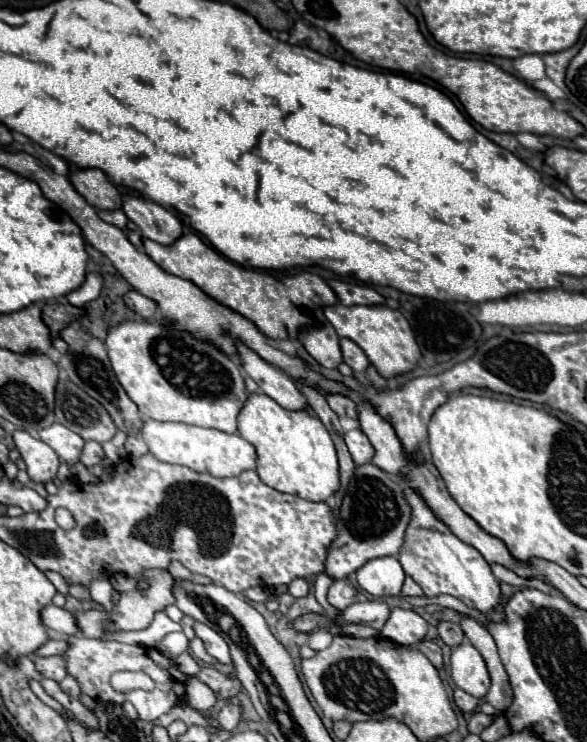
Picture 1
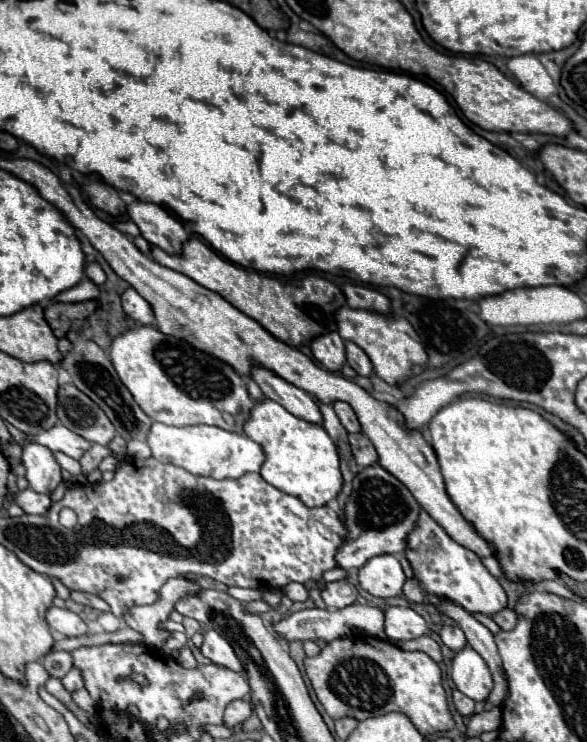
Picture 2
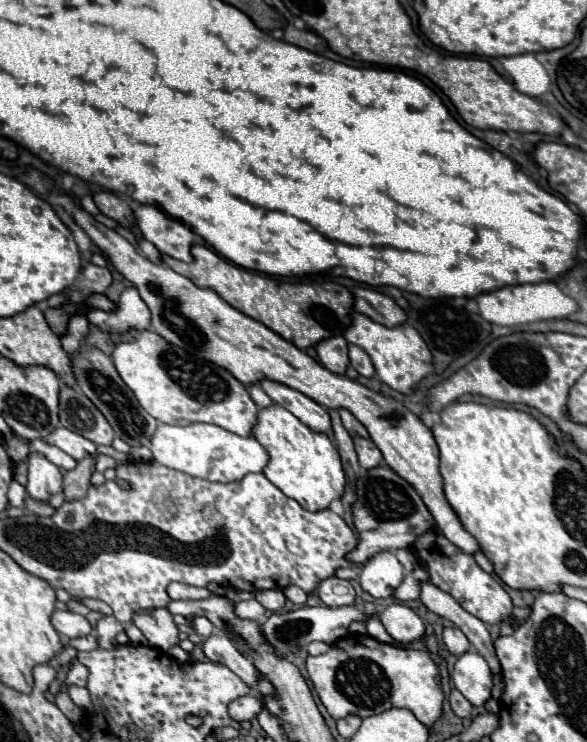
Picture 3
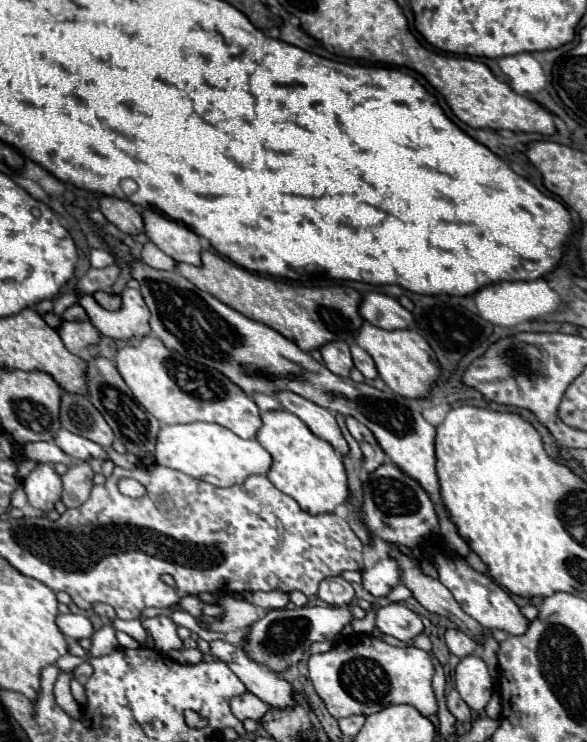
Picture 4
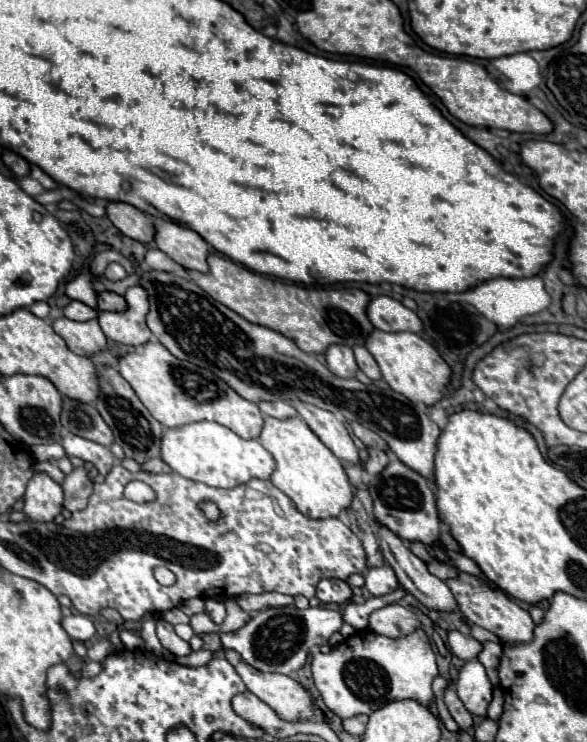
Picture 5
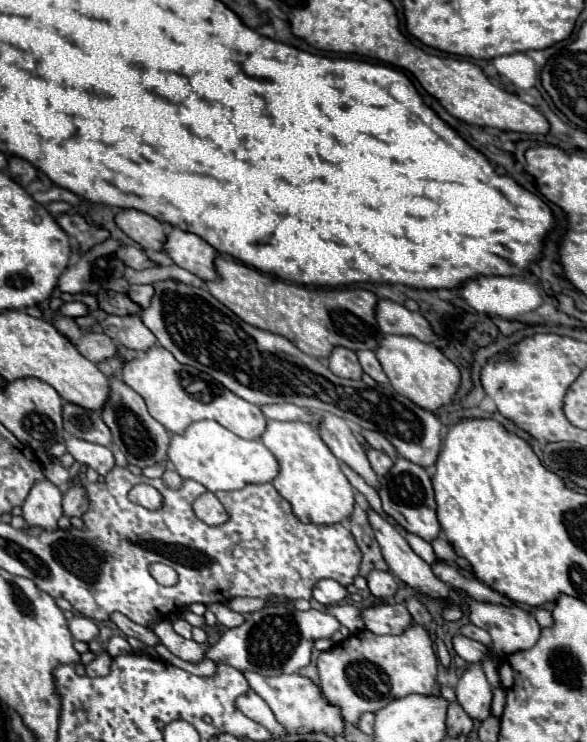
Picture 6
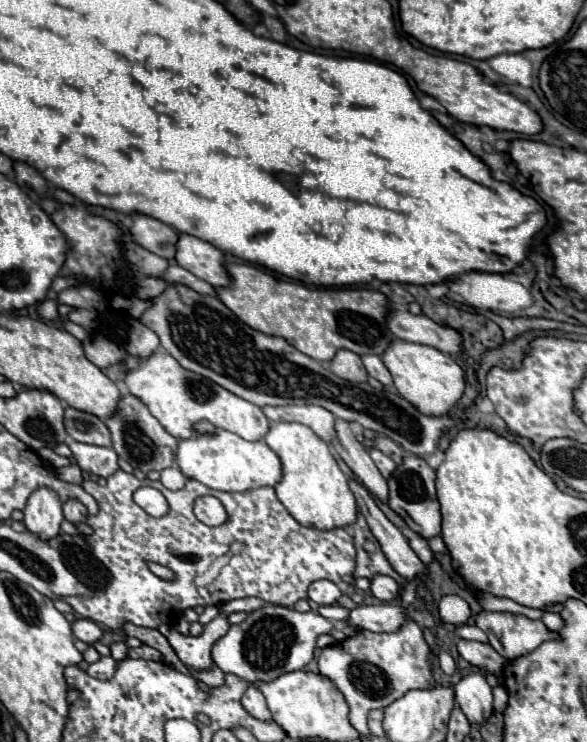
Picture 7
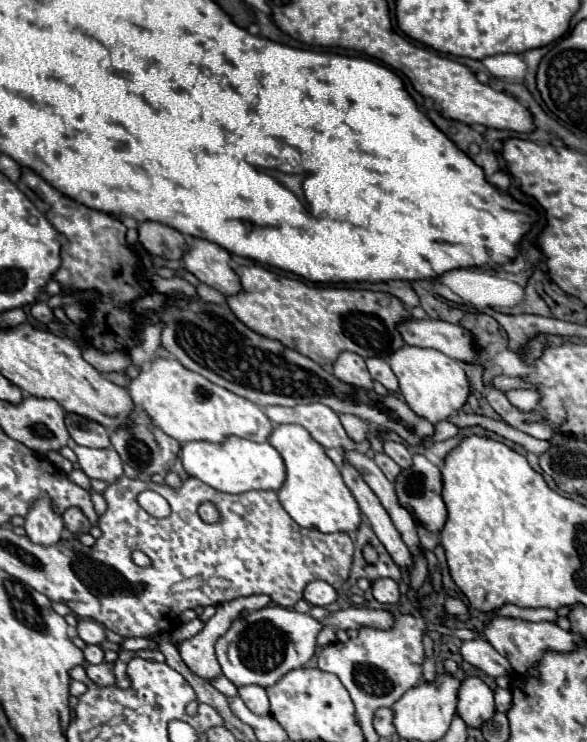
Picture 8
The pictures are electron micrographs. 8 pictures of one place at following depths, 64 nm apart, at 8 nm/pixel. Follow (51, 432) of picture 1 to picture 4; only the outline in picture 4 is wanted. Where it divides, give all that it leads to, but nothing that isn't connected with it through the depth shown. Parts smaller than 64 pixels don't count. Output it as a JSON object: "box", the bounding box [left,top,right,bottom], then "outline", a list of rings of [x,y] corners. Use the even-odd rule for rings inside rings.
{"box":[54,428,114,478],"outline":[[[60,428],[54,436],[54,442],[68,454],[72,456],[74,460],[92,460],[92,458],[104,458],[104,476],[108,478],[114,470],[114,464],[108,460],[108,454],[102,450],[102,446],[98,446],[96,442],[84,438],[84,436],[78,436],[78,434],[72,434],[64,428]]]}

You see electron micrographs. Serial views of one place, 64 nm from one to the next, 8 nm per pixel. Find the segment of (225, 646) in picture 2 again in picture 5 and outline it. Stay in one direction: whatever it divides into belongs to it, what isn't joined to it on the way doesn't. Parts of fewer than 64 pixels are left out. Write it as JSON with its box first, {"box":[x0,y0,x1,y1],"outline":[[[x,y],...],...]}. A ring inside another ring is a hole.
{"box":[222,650,324,722],"outline":[[[222,650],[222,656],[234,666],[234,670],[238,672],[238,676],[244,680],[244,684],[246,684],[246,688],[252,692],[252,694],[256,694],[260,700],[264,700],[282,720],[286,720],[286,722],[298,722],[298,720],[302,720],[302,718],[324,718],[324,714],[316,708],[316,704],[314,704],[314,698],[310,696],[310,692],[300,684],[300,682],[296,682],[296,680],[292,680],[292,678],[288,678],[288,676],[284,676],[284,674],[268,674],[268,672],[260,672],[258,668],[252,668],[250,664],[246,664],[244,660],[242,660],[242,656],[238,654],[238,652],[234,652],[234,650]]]}

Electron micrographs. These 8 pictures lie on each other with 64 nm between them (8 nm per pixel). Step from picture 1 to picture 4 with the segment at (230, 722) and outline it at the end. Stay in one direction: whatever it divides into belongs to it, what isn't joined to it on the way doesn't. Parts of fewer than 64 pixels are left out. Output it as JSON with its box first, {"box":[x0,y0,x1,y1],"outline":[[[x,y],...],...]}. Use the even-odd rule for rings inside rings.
{"box":[230,692,268,720],"outline":[[[246,692],[244,696],[236,696],[232,702],[230,702],[230,710],[232,714],[238,718],[238,720],[246,720],[246,718],[252,718],[252,720],[260,720],[264,716],[264,712],[268,712],[268,704],[264,704],[258,696],[254,696],[252,692]]]}

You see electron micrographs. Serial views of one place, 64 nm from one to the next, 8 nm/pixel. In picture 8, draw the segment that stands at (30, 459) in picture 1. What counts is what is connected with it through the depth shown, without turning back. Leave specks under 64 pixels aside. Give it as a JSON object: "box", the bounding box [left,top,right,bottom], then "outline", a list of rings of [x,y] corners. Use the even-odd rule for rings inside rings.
{"box":[24,498,64,544],"outline":[[[50,498],[34,500],[24,520],[26,534],[30,540],[36,540],[36,544],[56,544],[64,530],[62,516],[54,510]]]}

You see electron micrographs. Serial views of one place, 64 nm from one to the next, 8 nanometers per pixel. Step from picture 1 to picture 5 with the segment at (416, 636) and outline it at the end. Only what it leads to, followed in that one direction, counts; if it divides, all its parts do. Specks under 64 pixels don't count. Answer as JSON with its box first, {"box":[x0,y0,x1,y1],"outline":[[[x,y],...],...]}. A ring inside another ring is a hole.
{"box":[370,604,420,638],"outline":[[[388,604],[370,614],[370,628],[388,638],[404,638],[420,628],[416,614],[402,604]]]}

